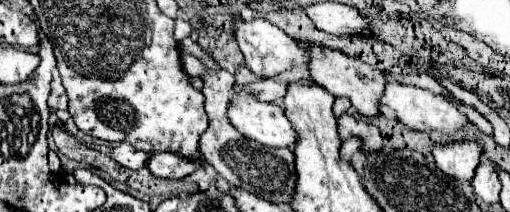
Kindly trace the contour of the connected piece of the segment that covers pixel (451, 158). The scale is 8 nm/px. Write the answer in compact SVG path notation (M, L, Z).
M465 141L447 147L435 147L433 157L437 167L449 177L459 181L471 181L475 175L475 167L479 165L481 145L473 141Z

